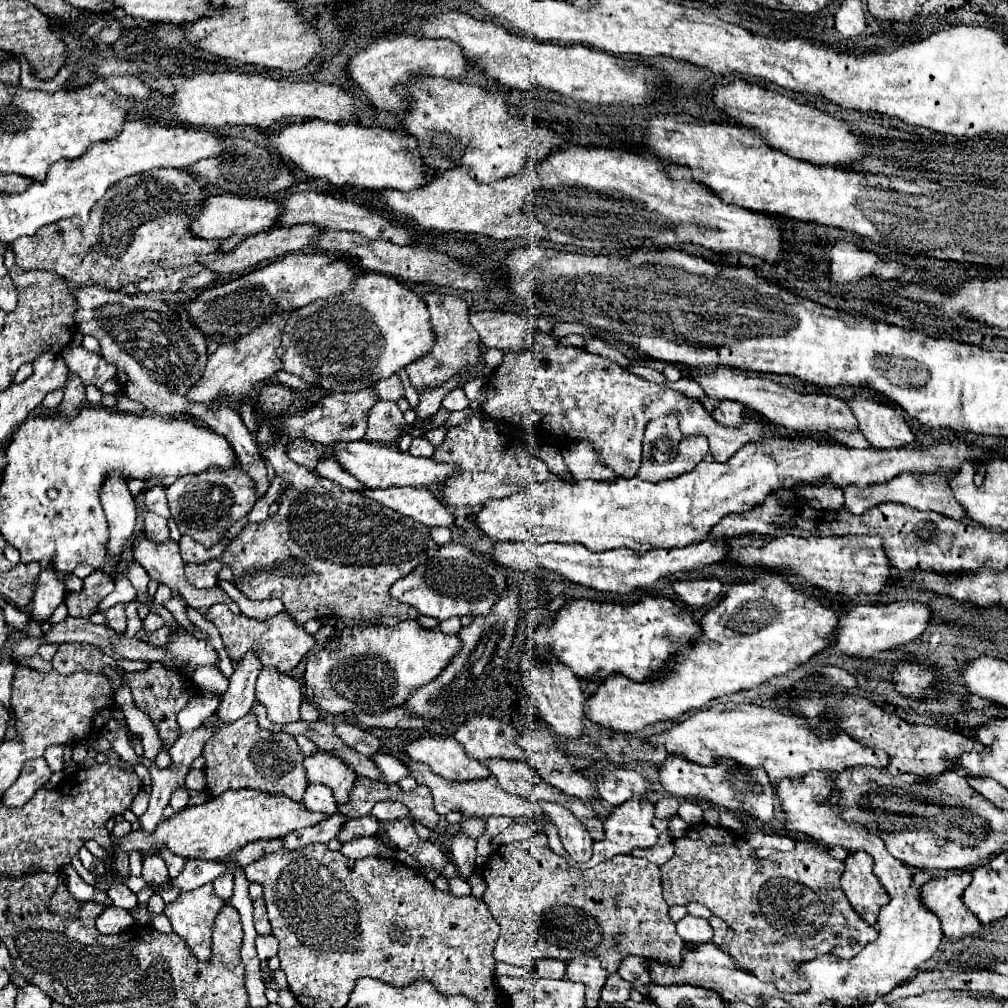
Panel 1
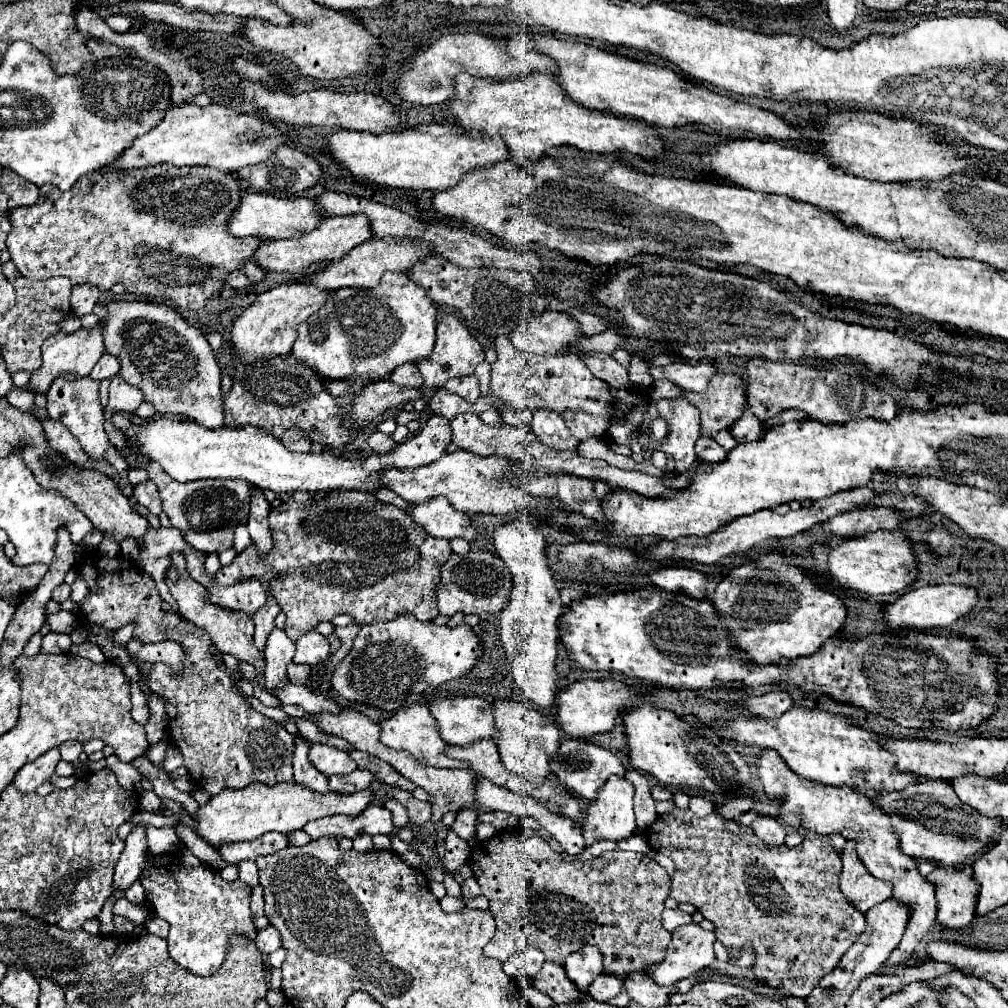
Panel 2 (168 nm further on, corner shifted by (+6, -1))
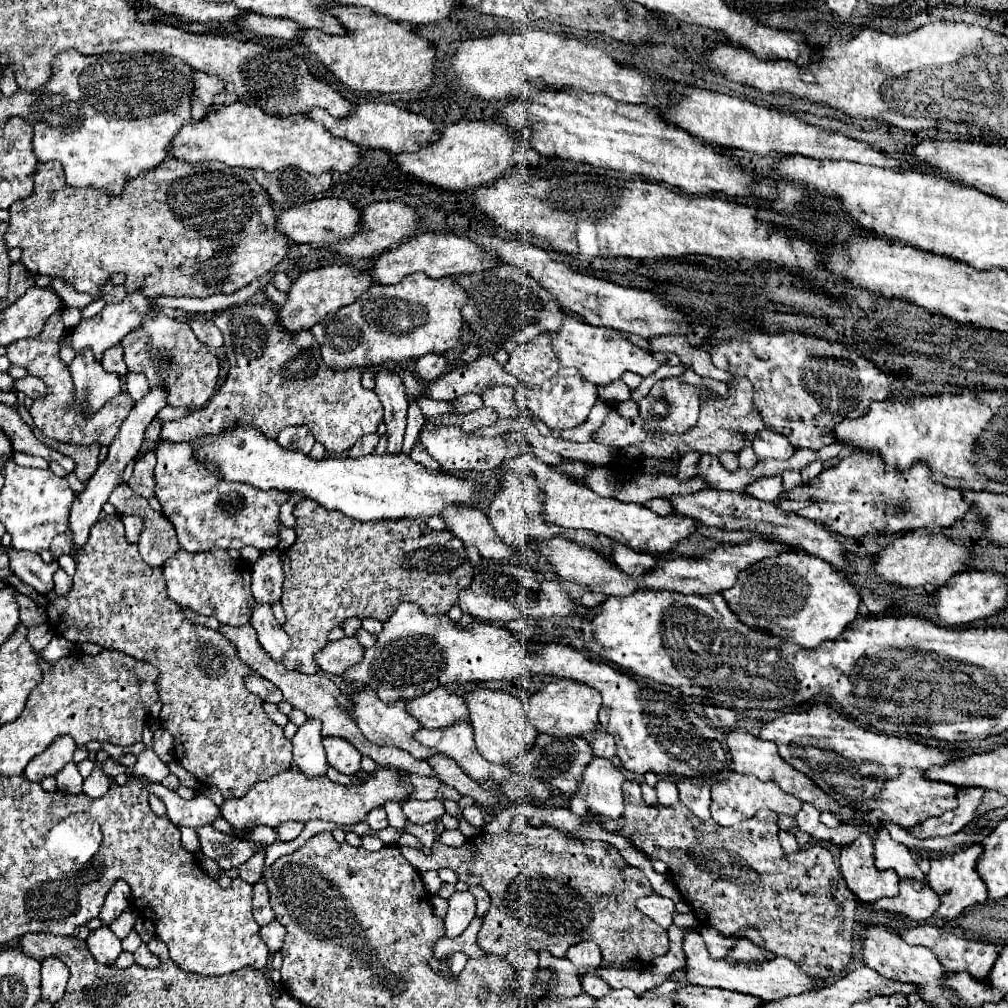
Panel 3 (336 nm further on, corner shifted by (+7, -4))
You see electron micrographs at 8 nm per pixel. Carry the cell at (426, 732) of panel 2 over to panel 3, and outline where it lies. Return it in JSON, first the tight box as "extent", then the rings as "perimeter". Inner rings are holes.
{"extent":[351,687,435,761],"perimeter":[[[367,687],[363,691],[359,691],[351,701],[353,701],[353,719],[357,721],[361,733],[367,735],[367,739],[371,743],[399,747],[399,749],[411,753],[419,761],[425,761],[431,755],[435,755],[431,749],[423,747],[419,741],[415,741],[415,733],[421,729],[421,723],[407,711],[407,701],[399,701],[399,703],[387,705],[373,691],[367,691]]]}

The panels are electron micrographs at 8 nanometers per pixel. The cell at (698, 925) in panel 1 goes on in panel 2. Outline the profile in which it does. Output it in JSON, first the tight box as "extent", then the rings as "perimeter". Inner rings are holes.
{"extent":[662,908,692,932],"perimeter":[[[664,908],[662,912],[662,926],[668,930],[668,932],[674,932],[678,926],[684,926],[684,924],[690,924],[692,922],[692,916],[682,912],[682,910],[670,910],[670,908]]]}

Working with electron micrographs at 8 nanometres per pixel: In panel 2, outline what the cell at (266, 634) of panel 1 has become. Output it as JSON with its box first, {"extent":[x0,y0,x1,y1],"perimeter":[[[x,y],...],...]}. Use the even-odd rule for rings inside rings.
{"extent":[294,630,330,666],"perimeter":[[[316,630],[308,632],[306,636],[302,636],[296,642],[296,656],[294,656],[296,664],[316,666],[316,664],[326,662],[328,656],[330,656],[330,642],[328,642],[328,638],[324,638]]]}

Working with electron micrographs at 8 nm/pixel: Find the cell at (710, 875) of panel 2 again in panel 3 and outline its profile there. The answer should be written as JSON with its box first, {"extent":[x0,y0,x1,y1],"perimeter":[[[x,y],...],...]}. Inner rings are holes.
{"extent":[603,781,857,983],"perimeter":[[[637,781],[623,783],[625,811],[619,823],[603,823],[605,831],[621,831],[641,853],[649,859],[659,859],[667,865],[671,879],[683,899],[691,905],[699,923],[715,927],[723,937],[731,937],[743,929],[757,929],[763,937],[763,949],[773,951],[777,957],[791,959],[811,979],[831,983],[839,973],[847,971],[853,957],[853,927],[857,913],[857,899],[847,889],[847,883],[833,861],[833,855],[823,845],[811,845],[787,855],[777,839],[777,813],[759,811],[753,819],[723,827],[713,819],[699,819],[687,807],[655,805],[649,807],[642,797]]]}

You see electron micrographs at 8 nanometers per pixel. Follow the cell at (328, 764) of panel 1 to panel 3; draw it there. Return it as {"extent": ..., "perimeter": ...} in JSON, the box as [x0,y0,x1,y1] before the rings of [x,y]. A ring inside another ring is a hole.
{"extent":[323,737,361,775],"perimeter":[[[325,737],[323,747],[327,753],[327,761],[331,767],[345,775],[355,775],[361,769],[361,753],[351,747],[345,739],[339,737]]]}

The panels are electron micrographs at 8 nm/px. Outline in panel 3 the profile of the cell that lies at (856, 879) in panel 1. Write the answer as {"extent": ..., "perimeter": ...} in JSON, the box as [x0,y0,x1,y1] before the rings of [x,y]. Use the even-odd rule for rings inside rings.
{"extent":[839,833,899,903],"perimeter":[[[861,833],[853,843],[845,845],[841,849],[839,869],[847,881],[849,891],[863,903],[875,903],[877,899],[895,897],[899,893],[899,877],[893,871],[877,871],[875,869],[875,859],[873,859],[873,851],[871,851],[871,837],[867,833]]]}

